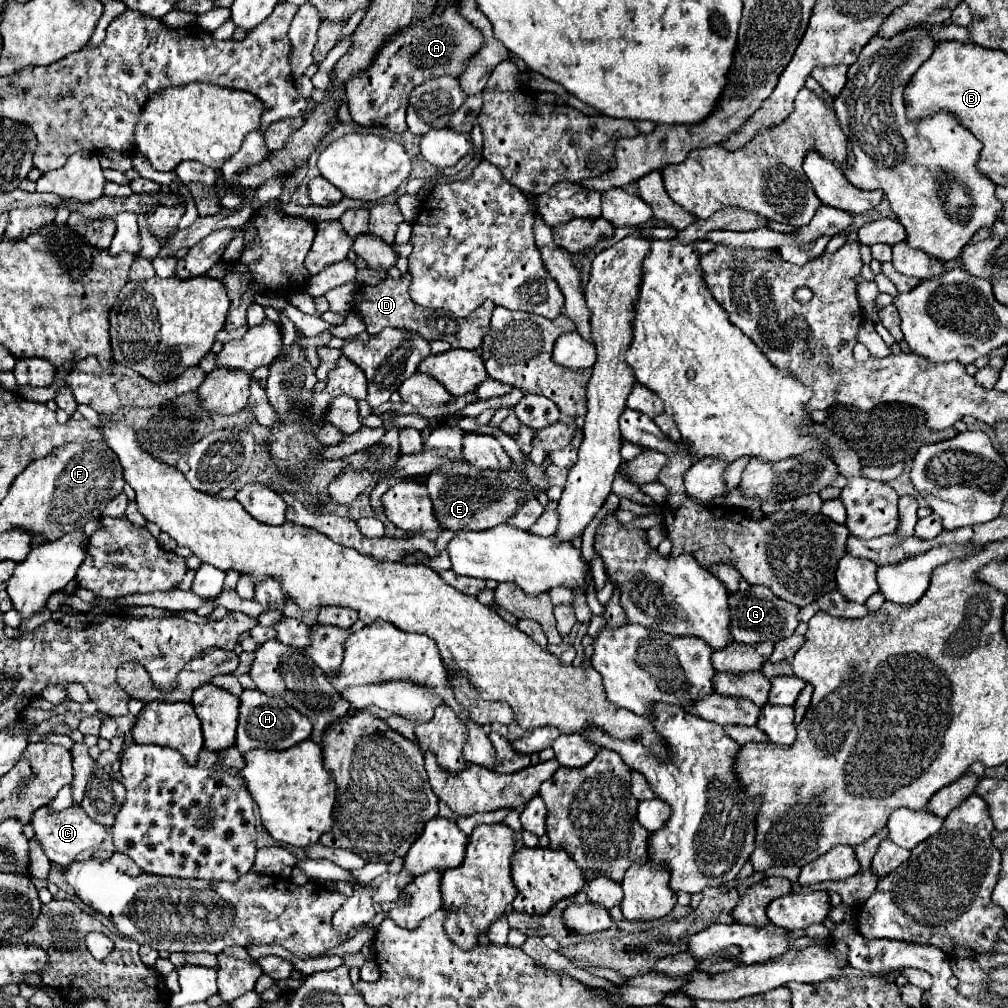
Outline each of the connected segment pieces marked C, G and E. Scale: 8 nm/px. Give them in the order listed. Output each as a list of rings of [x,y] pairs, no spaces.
[[[72,805],[62,812],[56,812],[56,814],[48,812],[48,808],[44,806],[34,812],[32,826],[36,832],[36,840],[40,840],[46,856],[52,862],[58,862],[62,866],[72,864],[80,852],[98,846],[106,838],[106,828],[96,824],[94,820],[90,820],[90,816],[86,816],[86,812],[82,812],[79,805]]]
[[[750,586],[748,592],[730,594],[730,636],[732,642],[780,642],[798,626],[798,606],[774,596],[766,586]]]
[[[524,454],[524,466],[518,466],[512,460],[506,472],[478,470],[470,462],[446,464],[426,476],[426,486],[438,524],[446,530],[456,532],[488,530],[508,522],[508,518],[522,506],[522,500],[526,500],[526,496],[538,496],[540,492],[546,492],[550,488],[550,482],[542,464],[534,464],[530,456]]]

